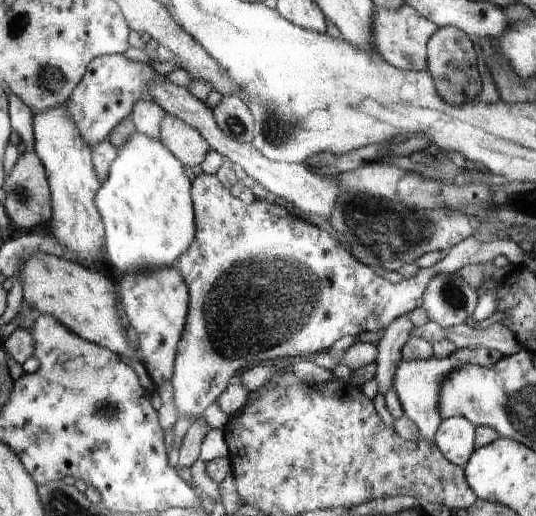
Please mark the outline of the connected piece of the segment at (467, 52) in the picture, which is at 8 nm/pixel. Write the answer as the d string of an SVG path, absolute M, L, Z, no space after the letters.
M452 25L439 27L427 44L427 71L435 81L437 92L447 102L459 105L476 99L476 90L482 90L482 78L476 70L476 54L468 35Z

